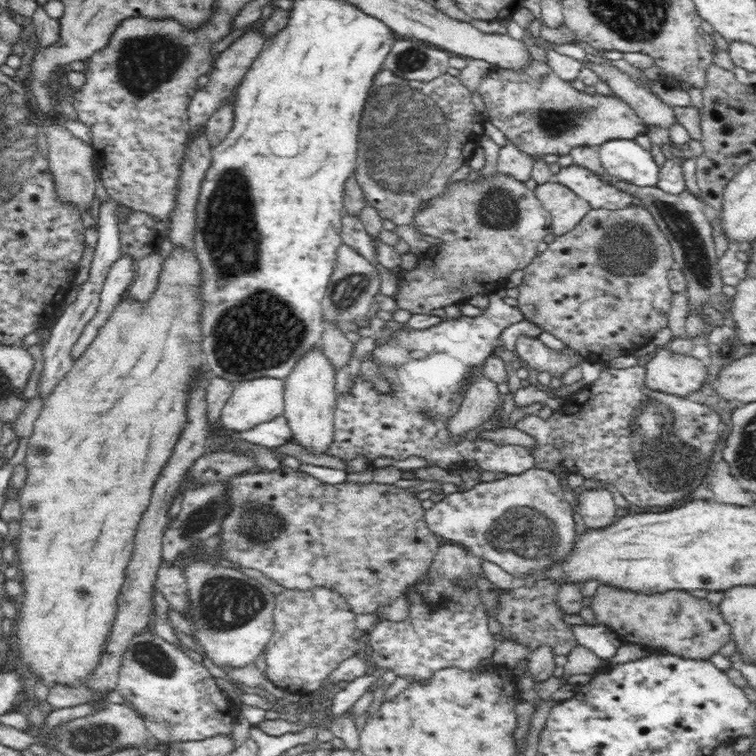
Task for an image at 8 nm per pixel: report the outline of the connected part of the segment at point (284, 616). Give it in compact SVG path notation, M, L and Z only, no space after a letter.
M327 586L312 587L311 589L305 591L284 588L282 592L275 598L273 618L275 622L274 633L271 636L269 643L265 647L266 648L265 662L267 664L268 672L267 676L271 682L273 682L276 686L280 686L280 688L286 690L288 694L293 698L295 698L296 695L298 694L309 694L312 691L321 688L321 686L323 686L327 682L329 674L333 670L336 670L336 668L338 668L340 662L346 660L346 658L354 656L357 652L358 644L356 643L356 638L354 638L354 634L356 634L357 615L353 612L351 604L347 600L346 595L342 595L342 593L338 591L338 589Z

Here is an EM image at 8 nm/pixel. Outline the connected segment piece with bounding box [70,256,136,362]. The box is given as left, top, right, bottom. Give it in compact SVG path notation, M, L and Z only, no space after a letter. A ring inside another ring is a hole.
M122 256L114 262L104 282L97 312L88 321L71 348L70 356L73 362L78 361L78 358L88 350L88 346L94 342L100 328L114 314L116 306L124 300L127 288L135 277L135 268L134 260L129 256Z

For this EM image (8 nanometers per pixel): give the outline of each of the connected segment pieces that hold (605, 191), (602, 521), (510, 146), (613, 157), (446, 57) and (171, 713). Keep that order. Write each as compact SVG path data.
M576 164L562 167L553 176L552 181L559 182L574 191L580 198L590 203L591 208L624 208L634 202L634 195L616 187L600 173Z
M607 489L584 492L586 502L576 501L577 512L580 514L586 528L604 528L616 518L616 502Z
M508 141L500 147L497 170L504 174L514 176L519 181L526 182L532 176L534 160L532 155L522 151L514 143Z
M610 140L595 147L605 172L615 182L626 182L638 187L655 186L659 177L650 151L632 140Z
M398 37L393 43L383 67L403 79L430 82L451 68L450 54L427 42Z
M156 633L134 635L123 656L115 689L123 698L122 704L128 704L141 716L160 748L216 735L233 738L239 704L222 692L205 667Z

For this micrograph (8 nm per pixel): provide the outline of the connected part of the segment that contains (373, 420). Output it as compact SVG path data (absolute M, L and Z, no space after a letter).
M504 288L489 295L490 304L480 316L462 315L456 319L440 321L422 330L406 327L393 332L390 338L384 333L380 342L375 344L372 350L372 361L376 364L380 376L390 384L390 392L388 394L378 392L376 386L359 373L352 380L350 390L337 397L333 439L326 447L325 454L345 463L364 456L369 464L376 458L392 458L398 462L408 460L408 458L422 458L424 462L430 462L428 466L436 466L442 470L455 470L456 466L462 466L456 462L478 462L476 466L484 472L503 472L506 475L520 475L528 469L535 468L536 460L526 447L516 444L498 444L488 438L479 438L477 434L473 438L466 437L466 435L453 436L449 431L449 422L458 414L466 390L470 386L470 376L473 376L478 366L483 366L488 356L501 348L500 333L511 324L524 320L521 310L517 306L504 302L504 296L506 296Z

